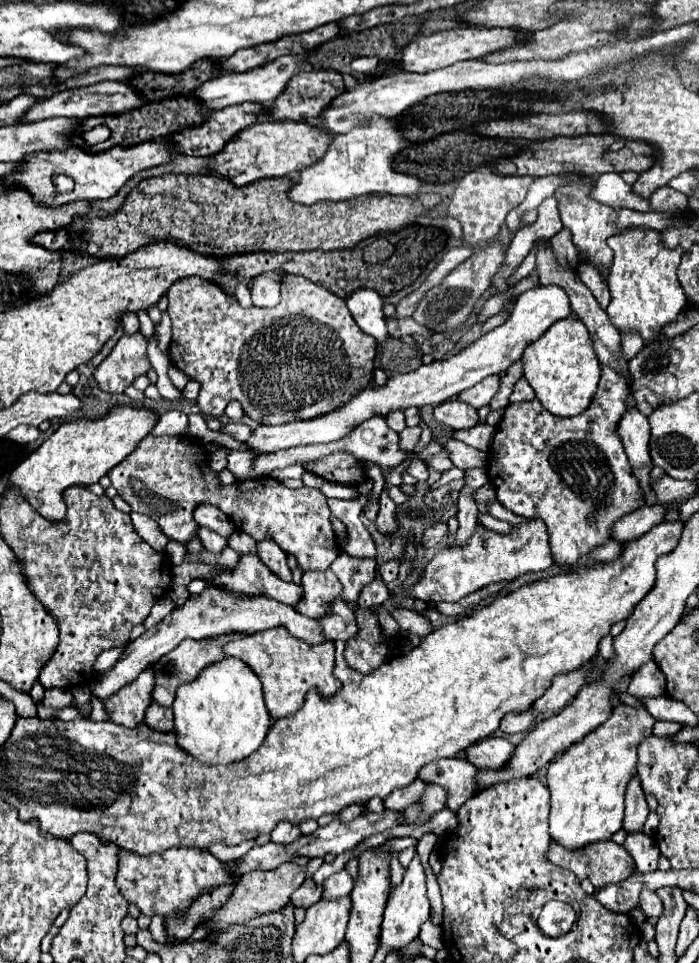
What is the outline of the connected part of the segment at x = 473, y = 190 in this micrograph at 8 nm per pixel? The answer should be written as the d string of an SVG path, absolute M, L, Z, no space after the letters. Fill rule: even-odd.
M486 166L468 172L456 186L454 194L450 196L450 206L448 206L450 216L462 224L464 242L474 248L492 242L500 226L504 224L506 214L524 200L532 180L534 180L532 176L500 176Z

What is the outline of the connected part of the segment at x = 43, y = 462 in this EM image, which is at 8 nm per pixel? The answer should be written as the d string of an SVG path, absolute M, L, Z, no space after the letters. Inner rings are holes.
M116 404L104 418L78 418L64 422L36 452L32 452L10 476L10 484L18 486L22 496L48 520L62 520L66 506L62 492L68 486L88 486L108 474L110 468L130 456L140 440L152 432L158 414L148 408Z

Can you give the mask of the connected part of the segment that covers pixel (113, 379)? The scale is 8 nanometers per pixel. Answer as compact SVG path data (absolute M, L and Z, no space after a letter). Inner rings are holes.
M140 332L122 336L110 356L96 368L94 378L104 392L124 392L136 376L150 368L146 356L146 342Z

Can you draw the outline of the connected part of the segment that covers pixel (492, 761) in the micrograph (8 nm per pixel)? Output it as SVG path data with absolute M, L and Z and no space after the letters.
M484 738L482 742L472 744L472 748L466 748L464 752L466 760L476 768L498 770L512 758L514 746L504 738Z

